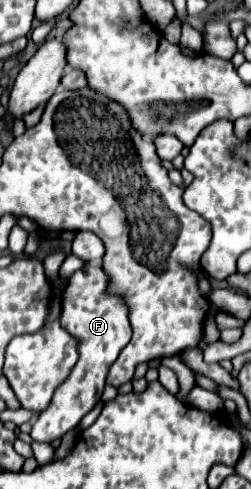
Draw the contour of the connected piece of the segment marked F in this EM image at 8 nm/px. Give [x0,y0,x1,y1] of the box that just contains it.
[30,262,132,442]

